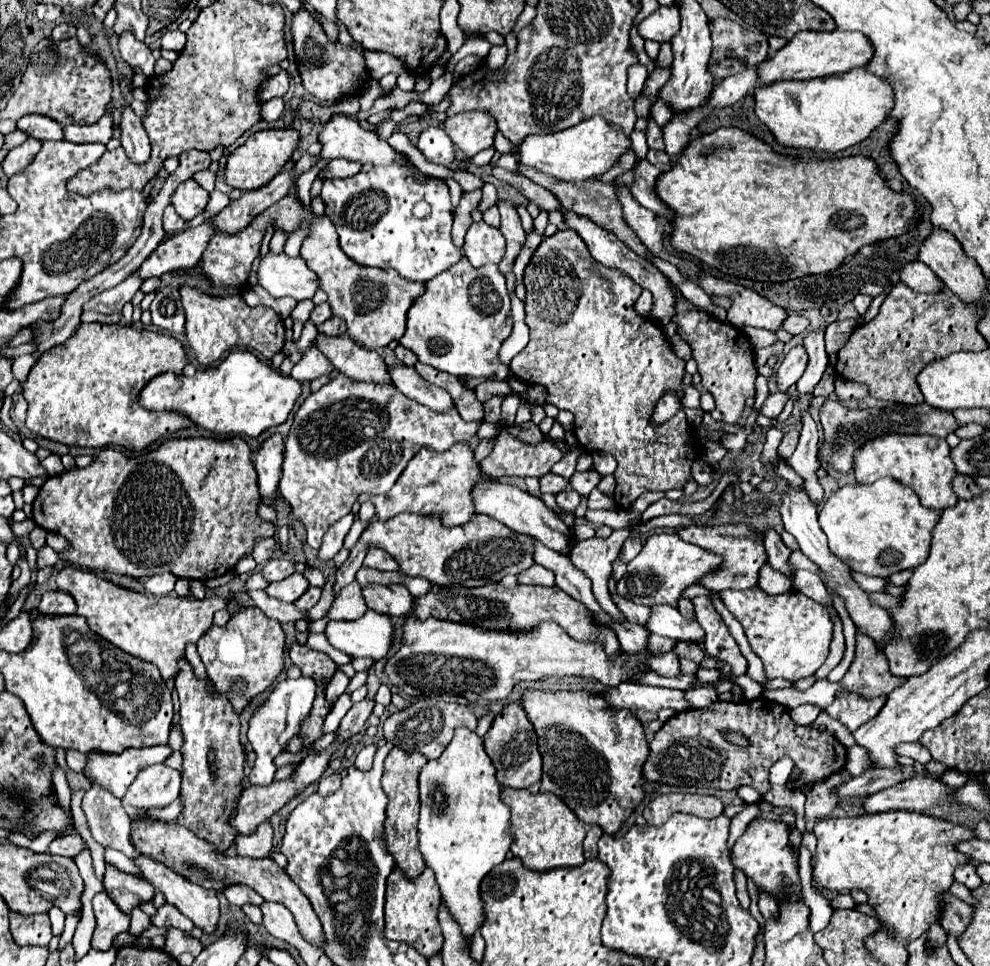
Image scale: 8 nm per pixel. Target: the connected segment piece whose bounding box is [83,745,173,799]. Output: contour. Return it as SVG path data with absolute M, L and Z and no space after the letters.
M169 745L145 747L145 749L127 749L121 755L107 755L107 753L89 753L87 767L83 769L85 775L115 797L123 797L135 775L155 763L163 763L173 749Z

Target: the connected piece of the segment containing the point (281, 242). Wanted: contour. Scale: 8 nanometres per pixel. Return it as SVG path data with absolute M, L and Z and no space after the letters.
M276 229L270 241L270 250L274 253L280 253L284 249L288 234L281 229Z

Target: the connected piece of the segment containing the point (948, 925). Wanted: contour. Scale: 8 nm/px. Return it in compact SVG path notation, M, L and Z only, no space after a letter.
M945 893L945 899L947 899L947 901L945 901L947 907L945 907L945 913L941 913L939 925L941 925L947 933L953 933L955 937L959 937L959 935L965 931L967 923L971 921L973 907L967 905L965 901L953 897L951 893Z

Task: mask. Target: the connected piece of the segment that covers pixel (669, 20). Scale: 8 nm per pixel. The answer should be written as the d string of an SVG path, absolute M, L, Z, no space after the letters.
M659 7L639 25L639 35L649 41L665 43L679 33L679 11L671 7Z

